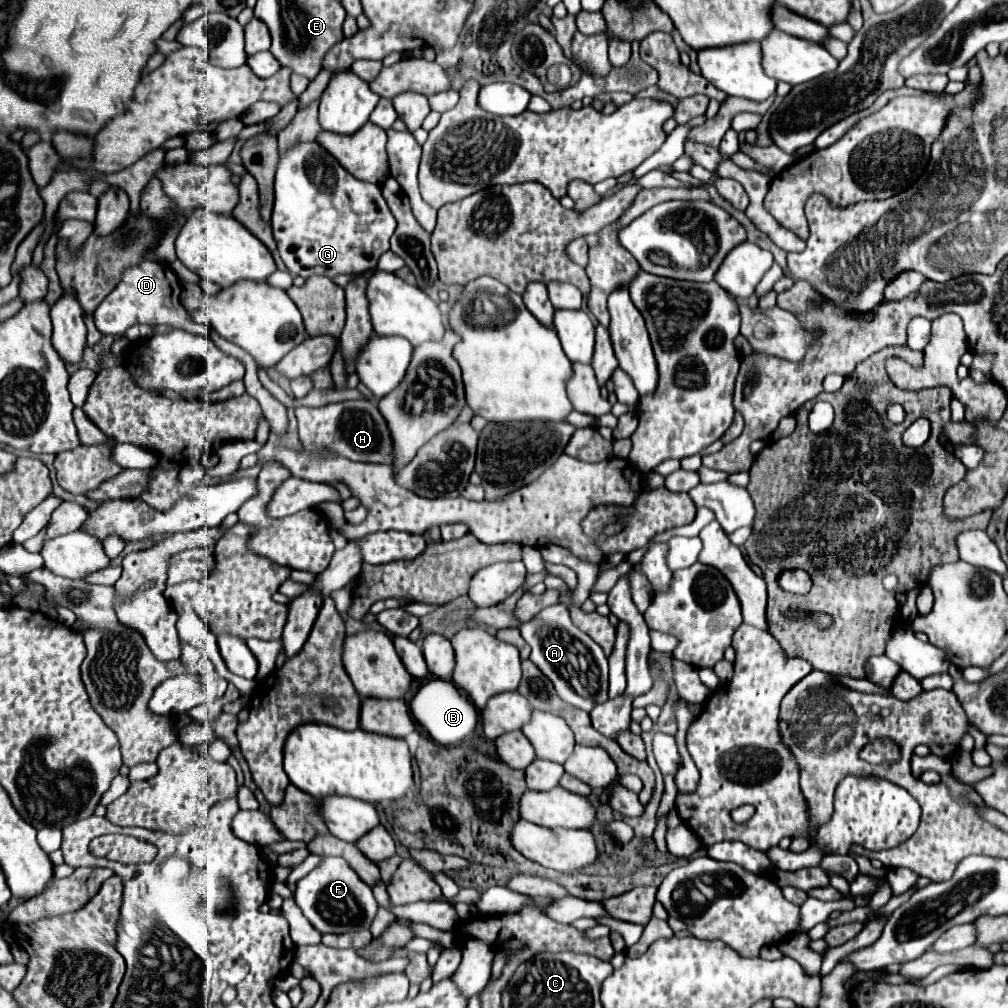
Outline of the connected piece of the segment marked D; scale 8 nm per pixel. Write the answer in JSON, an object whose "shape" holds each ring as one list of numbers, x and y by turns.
{"shape":[[144,259,134,267,126,267,120,283,98,305,98,309,92,315,96,329,102,335,124,335,128,327,146,323,146,325,172,325,174,329,184,329,194,334,208,336,209,328,193,322,188,316,188,311,182,307,179,300,182,290,183,286,172,269,158,261]]}

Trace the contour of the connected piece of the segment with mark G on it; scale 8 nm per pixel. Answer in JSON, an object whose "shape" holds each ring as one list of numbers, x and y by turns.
{"shape":[[304,143,290,149,280,157,276,171,276,201,272,211,272,229,274,239,278,243,278,253,292,275,300,275,304,279,312,275,336,277,336,275,354,275,374,269,378,257,390,249,390,235,396,229,394,215,386,207,386,201,380,193,380,185,364,183,354,179,338,161,334,161,328,151,324,151,318,143]]}

